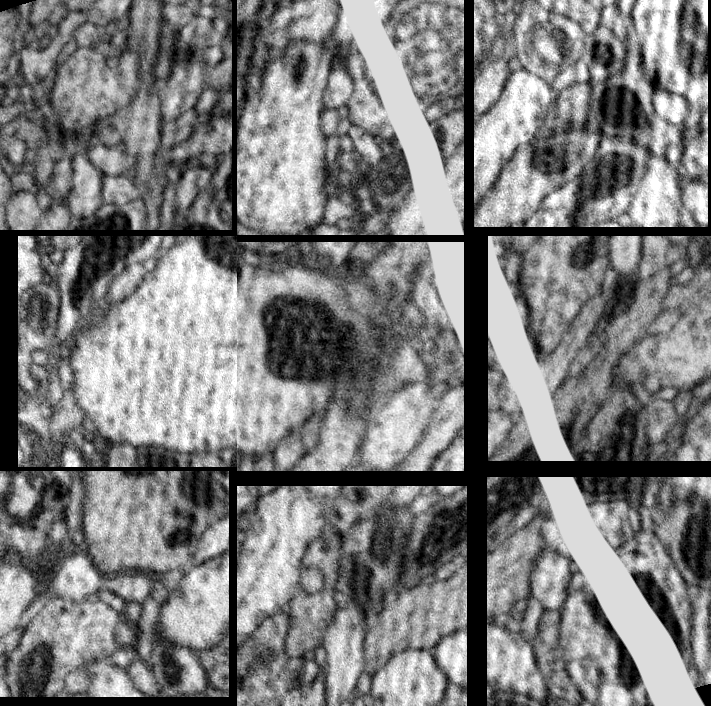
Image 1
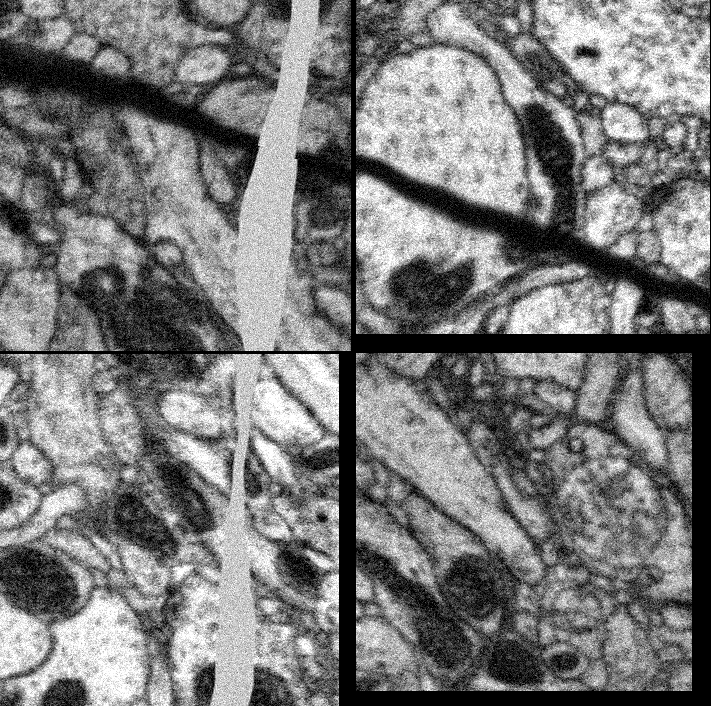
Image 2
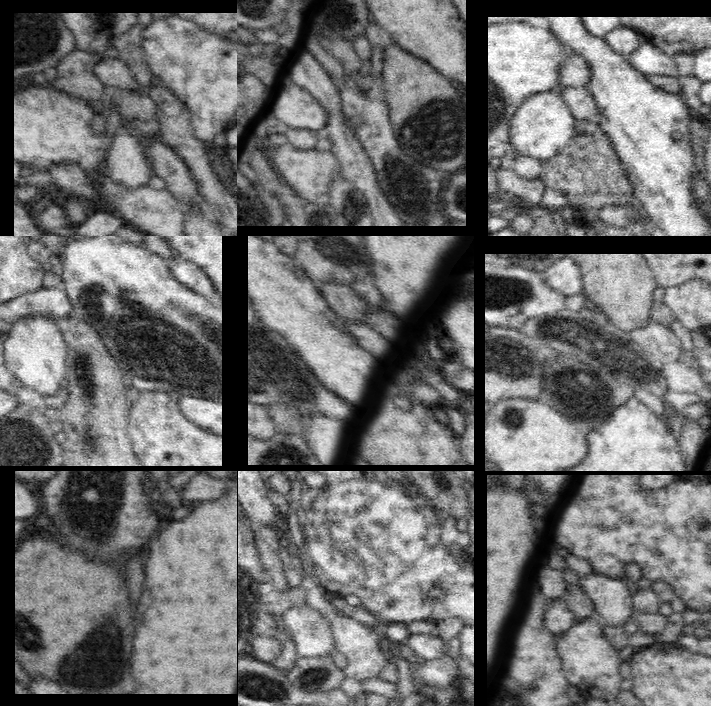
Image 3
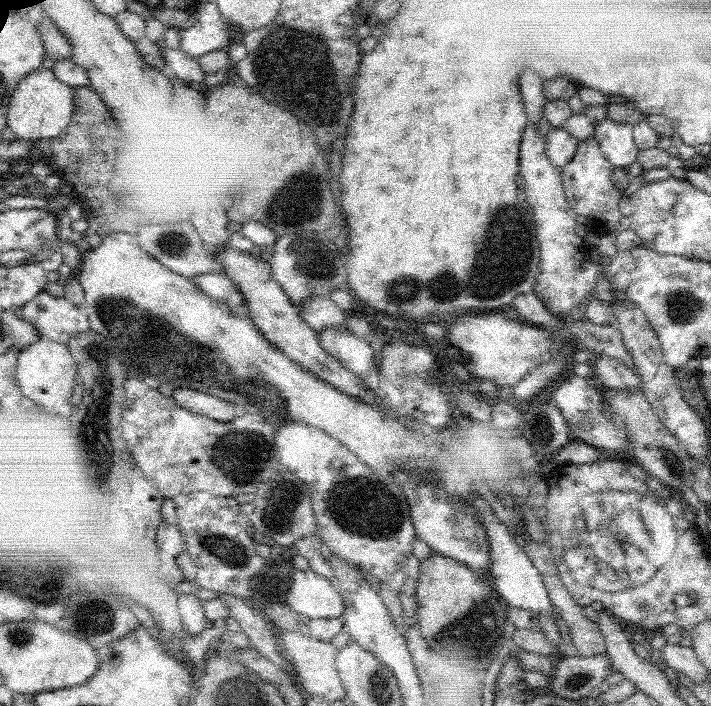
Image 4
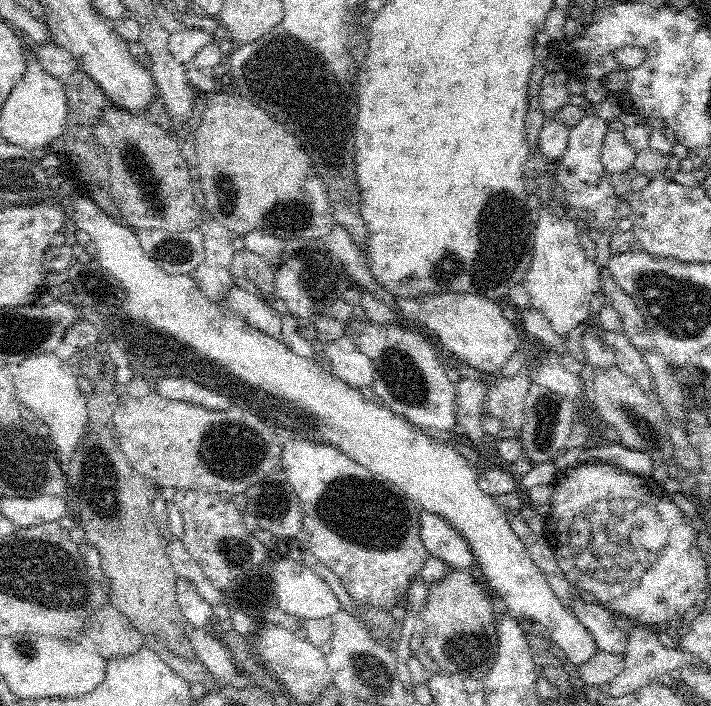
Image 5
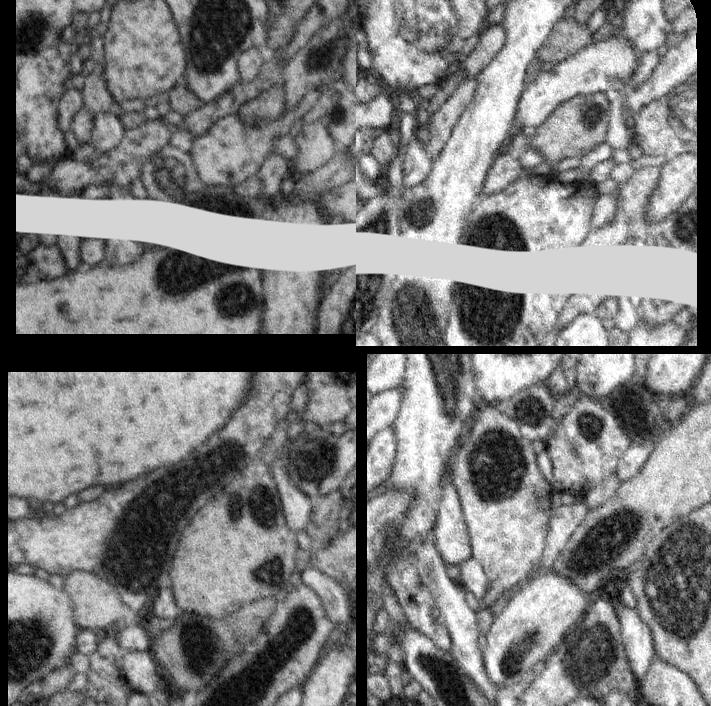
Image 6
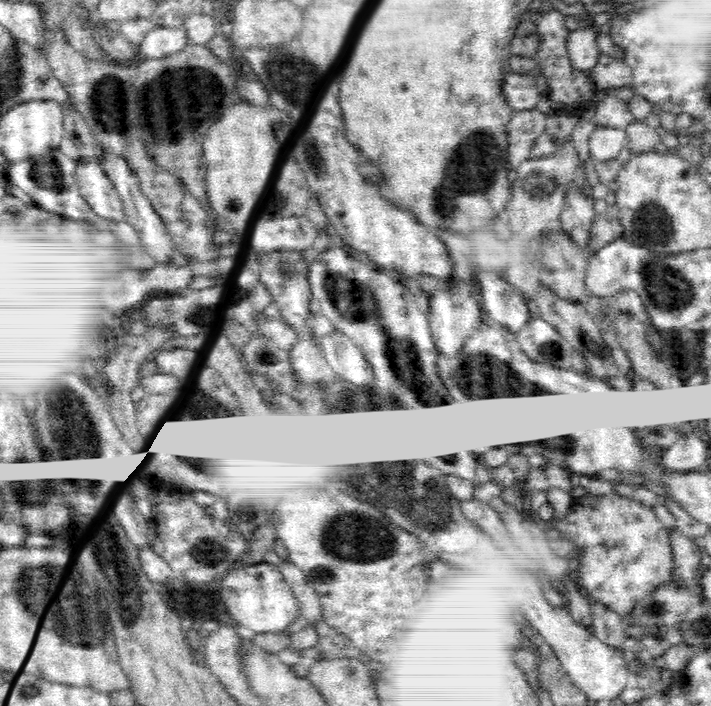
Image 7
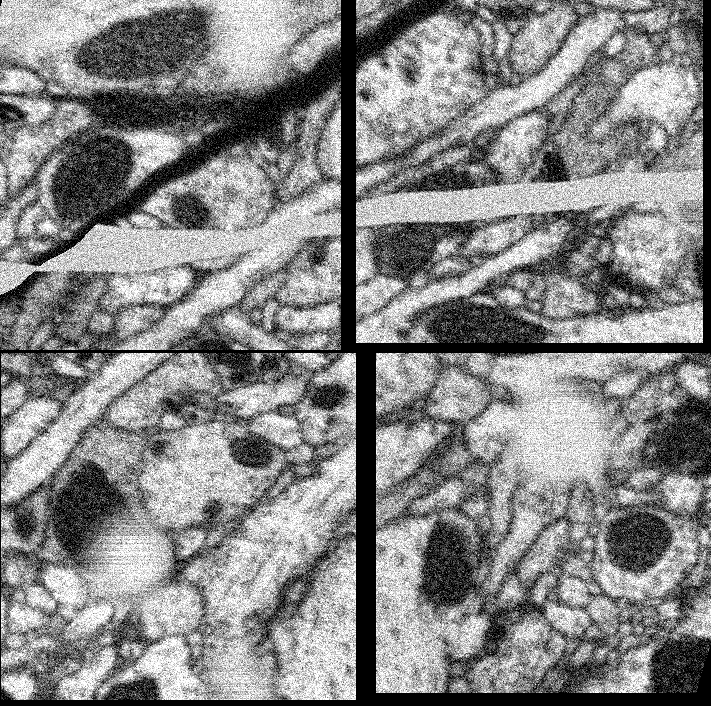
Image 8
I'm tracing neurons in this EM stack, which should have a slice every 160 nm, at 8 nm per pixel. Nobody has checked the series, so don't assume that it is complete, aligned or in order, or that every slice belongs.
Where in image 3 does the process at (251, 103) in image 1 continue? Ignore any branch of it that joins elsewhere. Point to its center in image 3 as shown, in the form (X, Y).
(42, 125)

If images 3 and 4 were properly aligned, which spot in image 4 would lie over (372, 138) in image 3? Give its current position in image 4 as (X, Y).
(403, 630)

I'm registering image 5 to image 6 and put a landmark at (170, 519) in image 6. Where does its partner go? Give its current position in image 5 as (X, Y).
(304, 131)

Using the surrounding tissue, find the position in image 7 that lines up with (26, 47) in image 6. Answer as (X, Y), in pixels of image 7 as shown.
(710, 80)

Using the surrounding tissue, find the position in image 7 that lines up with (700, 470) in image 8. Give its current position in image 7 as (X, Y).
(694, 321)

